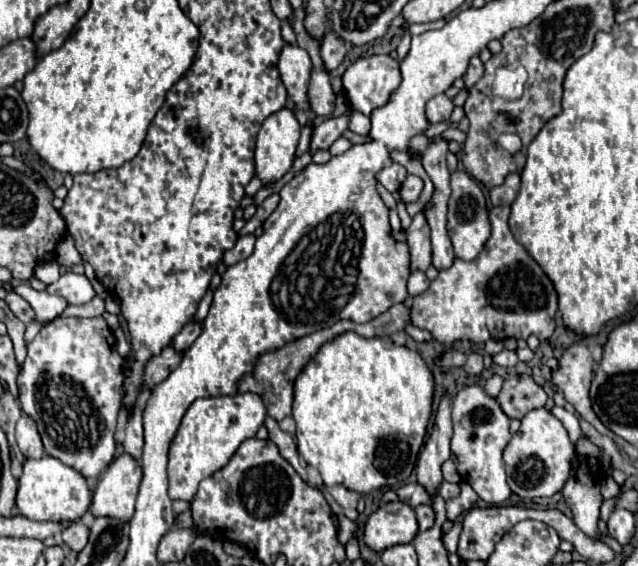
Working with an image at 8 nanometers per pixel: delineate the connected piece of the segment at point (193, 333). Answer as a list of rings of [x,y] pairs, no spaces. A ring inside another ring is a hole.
[[[189,322],[183,326],[183,330],[173,338],[173,348],[177,348],[177,352],[183,352],[185,348],[189,348],[201,334],[201,322]]]

